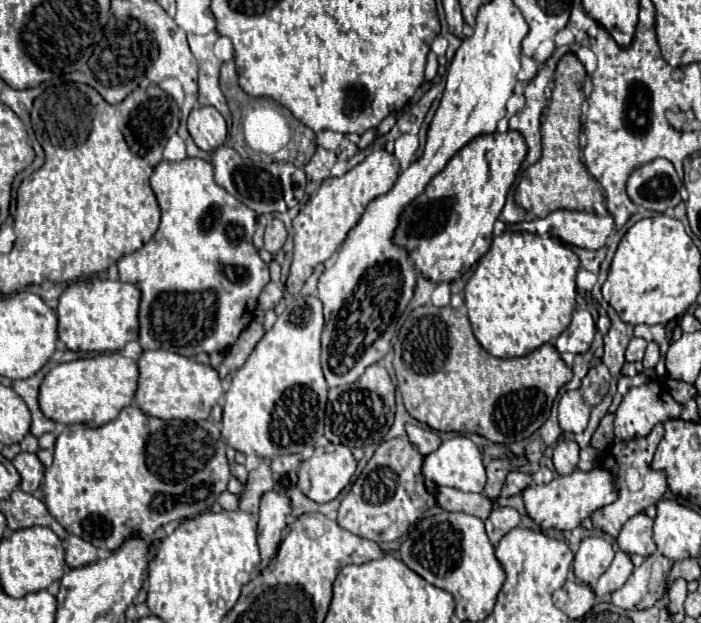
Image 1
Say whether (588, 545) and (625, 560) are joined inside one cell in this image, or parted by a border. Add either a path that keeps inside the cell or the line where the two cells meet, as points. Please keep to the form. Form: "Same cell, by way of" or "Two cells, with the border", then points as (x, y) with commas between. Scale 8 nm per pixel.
Two cells, with the border (593, 589), (594, 586), (597, 584), (599, 577), (601, 577), (601, 575), (603, 575), (603, 573), (607, 571), (609, 565), (613, 562), (616, 550)

